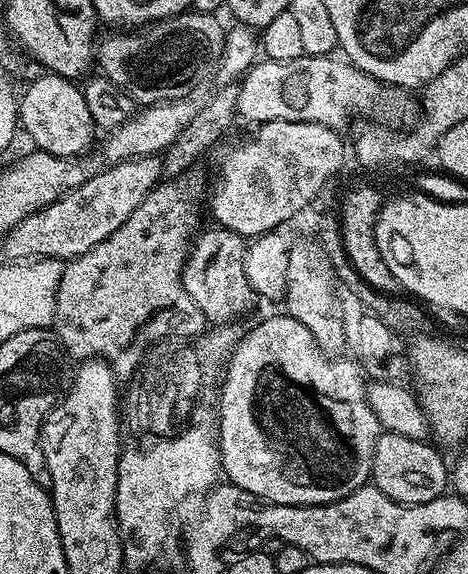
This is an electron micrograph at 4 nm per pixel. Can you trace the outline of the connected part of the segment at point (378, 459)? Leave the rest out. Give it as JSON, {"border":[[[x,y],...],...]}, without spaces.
{"border":[[[380,431],[373,450],[370,483],[381,494],[402,504],[424,504],[444,495],[449,488],[449,464],[443,461],[440,449],[427,440],[414,440],[405,434]]]}

